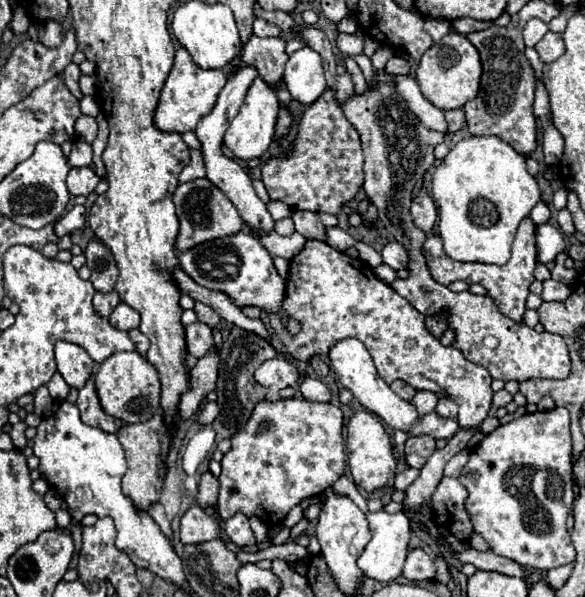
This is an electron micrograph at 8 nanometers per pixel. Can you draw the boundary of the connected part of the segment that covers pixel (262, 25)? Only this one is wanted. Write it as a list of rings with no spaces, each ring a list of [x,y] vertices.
[[[260,18],[254,20],[254,34],[256,36],[280,36],[280,32],[282,30],[276,24],[270,24],[270,22],[260,20]]]

